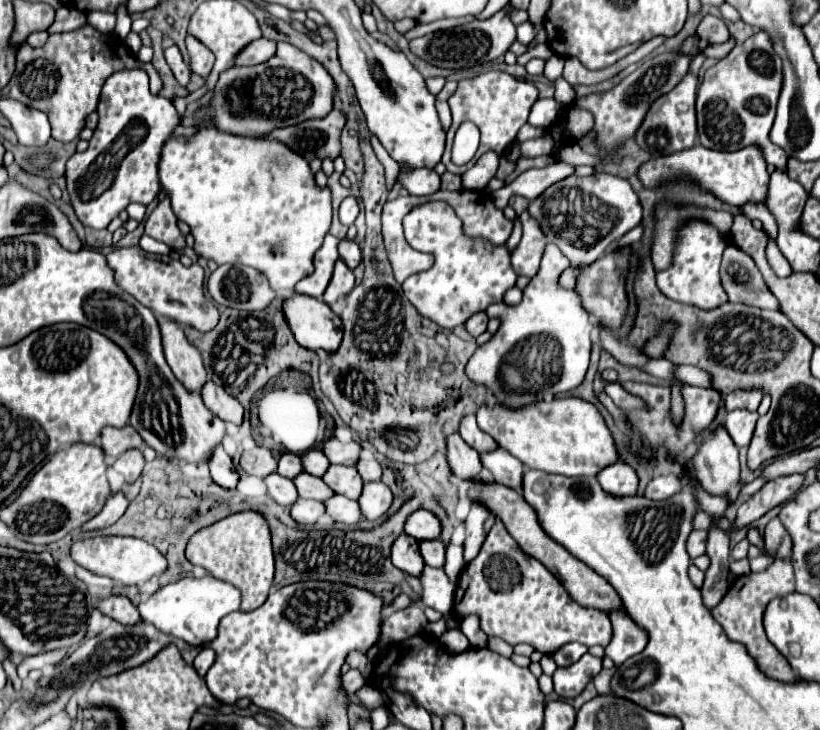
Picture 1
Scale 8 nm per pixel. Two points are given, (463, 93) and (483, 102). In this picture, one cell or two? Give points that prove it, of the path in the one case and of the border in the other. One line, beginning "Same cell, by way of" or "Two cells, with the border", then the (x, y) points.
Same cell, by way of (473, 94)

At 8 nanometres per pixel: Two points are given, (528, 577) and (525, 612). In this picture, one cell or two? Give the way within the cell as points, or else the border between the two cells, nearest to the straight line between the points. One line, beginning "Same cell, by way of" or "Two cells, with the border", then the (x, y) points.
Same cell, by way of (524, 602)

